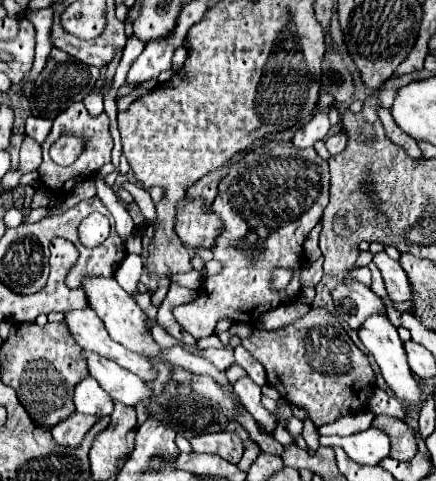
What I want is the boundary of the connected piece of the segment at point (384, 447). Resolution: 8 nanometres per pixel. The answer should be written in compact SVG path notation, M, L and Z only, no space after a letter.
M369 428L365 432L357 432L347 438L327 436L327 438L321 438L321 444L341 446L347 452L347 456L359 464L379 464L391 452L389 436L377 428Z

